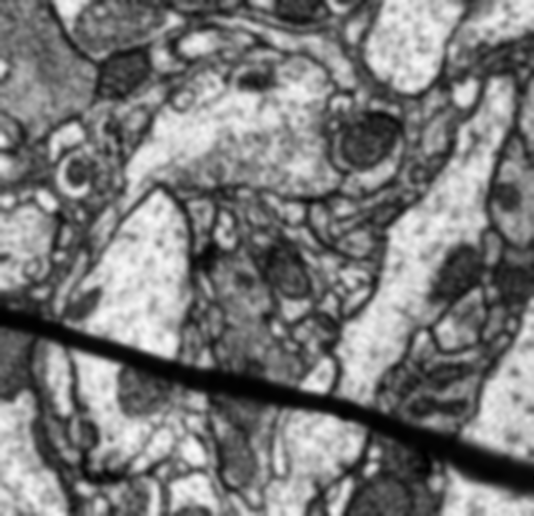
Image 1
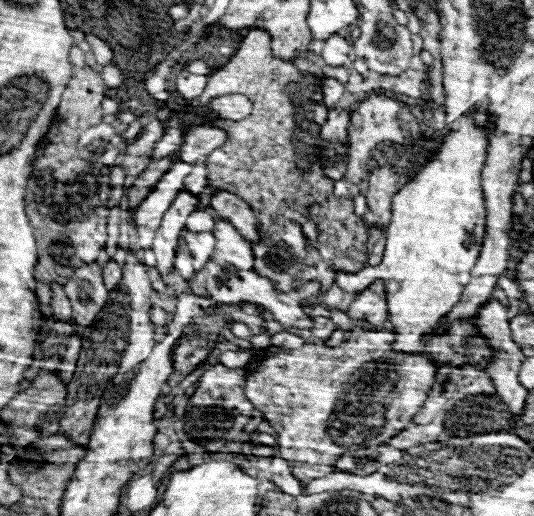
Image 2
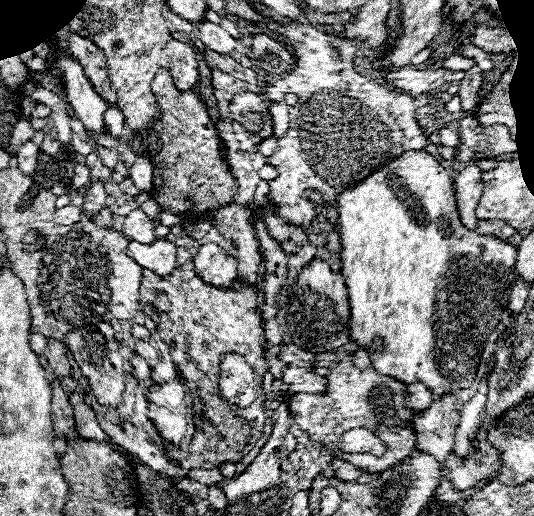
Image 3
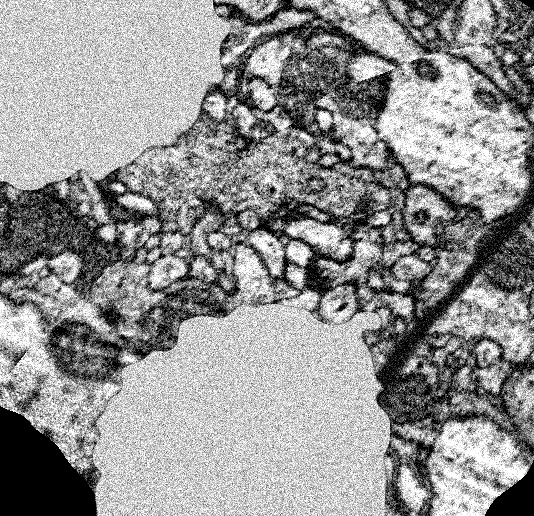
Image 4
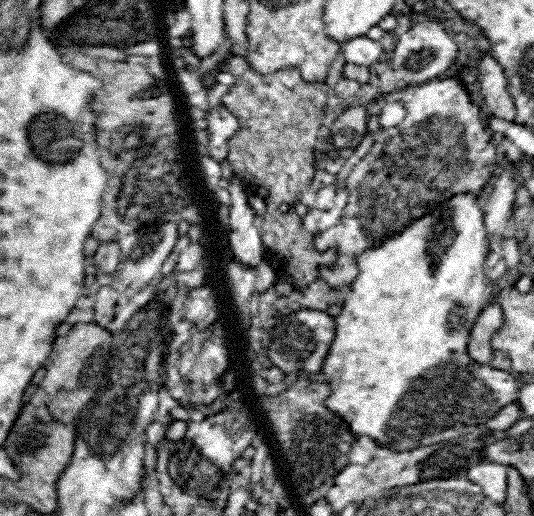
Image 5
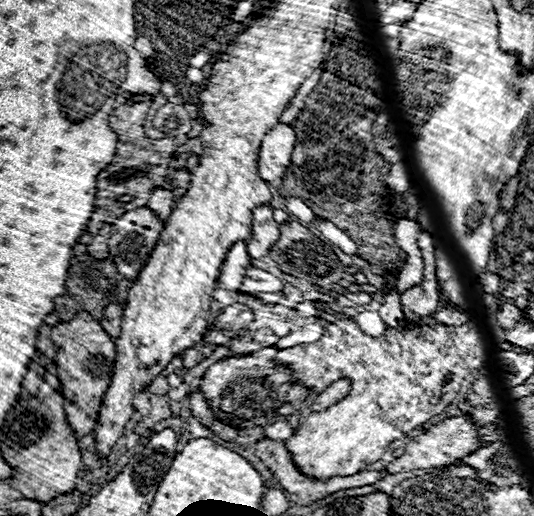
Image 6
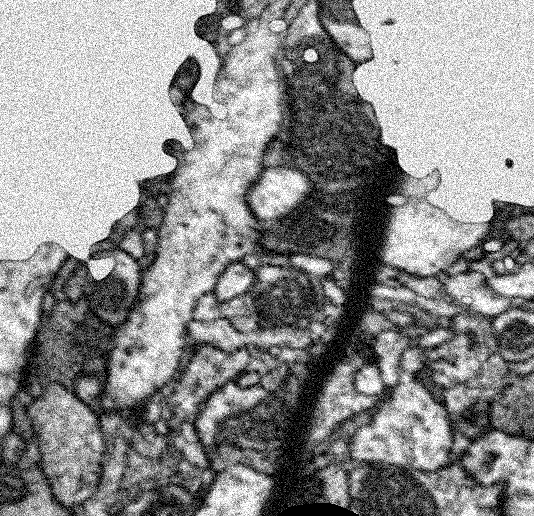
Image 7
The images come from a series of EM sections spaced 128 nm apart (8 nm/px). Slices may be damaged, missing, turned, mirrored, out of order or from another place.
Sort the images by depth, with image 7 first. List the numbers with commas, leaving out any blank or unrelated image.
7, 6, 1, 2, 4, 5, 3

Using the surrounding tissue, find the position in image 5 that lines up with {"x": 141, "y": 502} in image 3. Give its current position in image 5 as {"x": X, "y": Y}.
{"x": 106, "y": 386}

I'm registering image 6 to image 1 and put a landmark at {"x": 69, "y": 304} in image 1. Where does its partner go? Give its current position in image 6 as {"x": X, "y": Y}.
{"x": 484, "y": 241}

